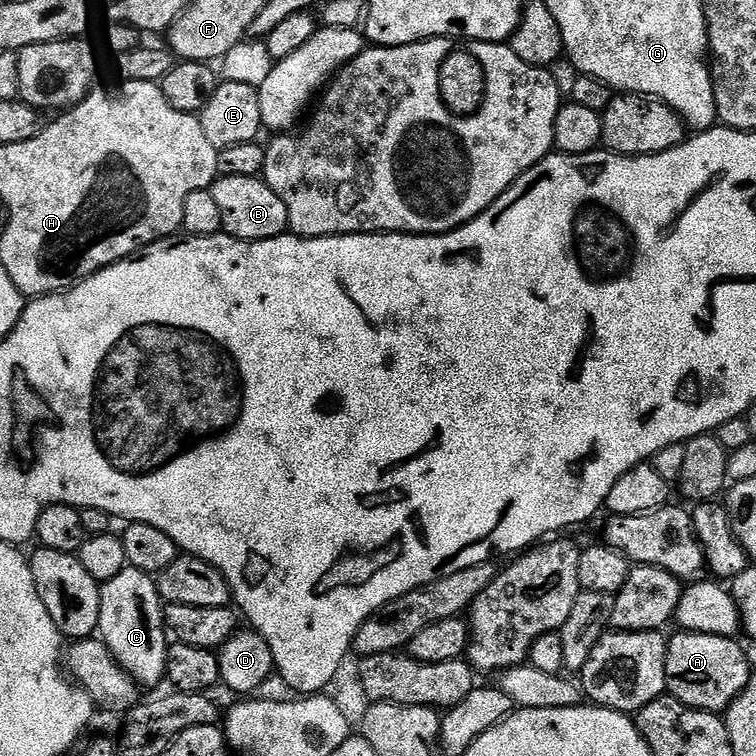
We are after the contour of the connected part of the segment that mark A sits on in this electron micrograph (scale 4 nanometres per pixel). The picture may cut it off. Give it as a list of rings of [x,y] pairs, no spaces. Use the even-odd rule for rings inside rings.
[[[677,631],[676,637],[668,640],[668,653],[666,654],[667,691],[676,699],[691,708],[701,708],[703,712],[723,713],[742,694],[748,679],[754,674],[754,668],[748,665],[748,656],[736,645],[735,639],[711,636],[698,632]]]

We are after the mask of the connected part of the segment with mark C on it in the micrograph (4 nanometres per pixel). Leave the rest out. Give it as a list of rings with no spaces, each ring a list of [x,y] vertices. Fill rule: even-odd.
[[[123,568],[117,576],[100,584],[98,639],[144,690],[163,685],[166,680],[170,636],[164,623],[164,610],[156,580],[142,570]]]

